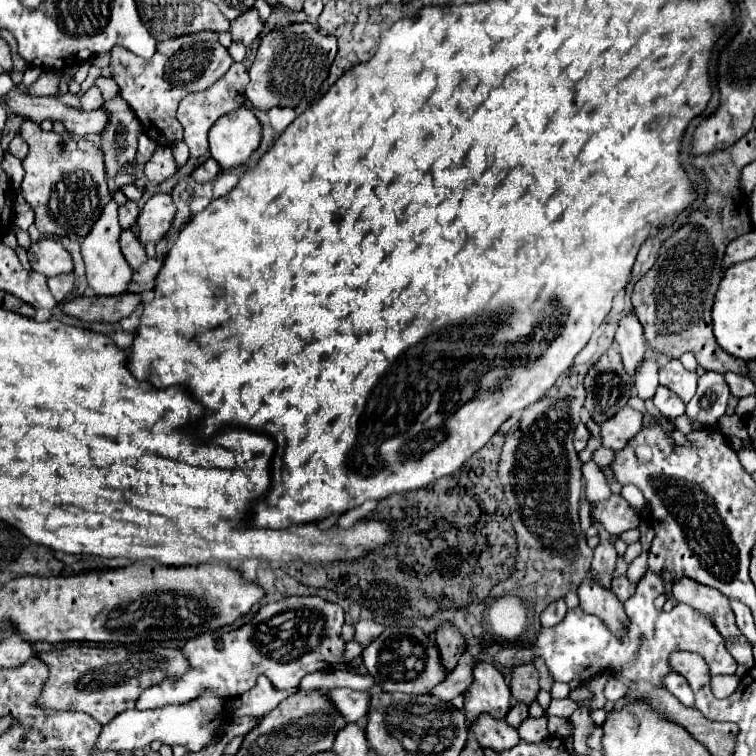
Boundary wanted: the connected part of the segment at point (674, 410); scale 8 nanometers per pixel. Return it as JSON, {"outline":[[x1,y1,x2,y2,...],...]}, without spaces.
{"outline":[[657,388,657,394,653,398,655,406,661,410,661,414,669,420,675,420,677,416,683,416,685,414,685,404,683,400,679,400,679,396,675,396,671,390,667,388]]}

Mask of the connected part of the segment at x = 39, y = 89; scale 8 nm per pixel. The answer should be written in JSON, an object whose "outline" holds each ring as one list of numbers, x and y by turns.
{"outline":[[44,71,39,79,27,89,30,96,50,96,58,92,60,75,54,71]]}

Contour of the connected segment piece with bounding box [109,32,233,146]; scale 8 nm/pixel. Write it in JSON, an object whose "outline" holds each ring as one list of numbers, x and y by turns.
{"outline":[[199,32,191,36,159,42,153,58,143,60,125,48,111,50,111,76,121,88,123,100,137,114,143,132,161,146,173,146,183,138,183,128,175,120,175,108,187,92,201,92,213,86,233,64,229,52,219,44,219,34]]}

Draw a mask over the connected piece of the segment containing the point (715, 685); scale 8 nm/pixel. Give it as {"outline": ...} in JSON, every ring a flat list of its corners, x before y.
{"outline":[[715,676,711,678,711,690,717,698,727,698,735,692,737,676]]}

